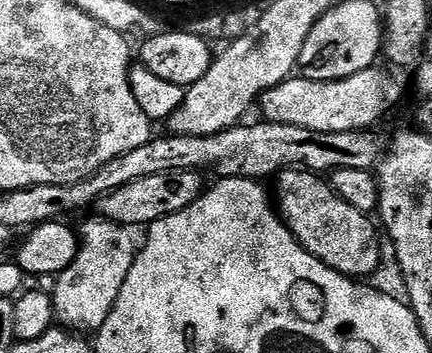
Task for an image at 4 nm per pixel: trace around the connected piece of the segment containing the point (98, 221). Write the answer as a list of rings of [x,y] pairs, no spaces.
[[[95,217],[92,223],[78,228],[77,235],[81,246],[73,265],[54,280],[55,318],[60,328],[72,333],[98,333],[117,301],[117,293],[121,293],[121,285],[125,285],[125,277],[129,277],[129,269],[133,269],[137,243],[131,240],[132,232],[128,228],[102,217]]]

